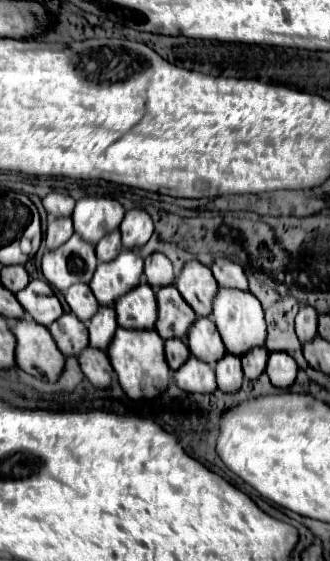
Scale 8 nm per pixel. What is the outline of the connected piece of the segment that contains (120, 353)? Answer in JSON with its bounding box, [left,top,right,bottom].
[109,329,169,401]

